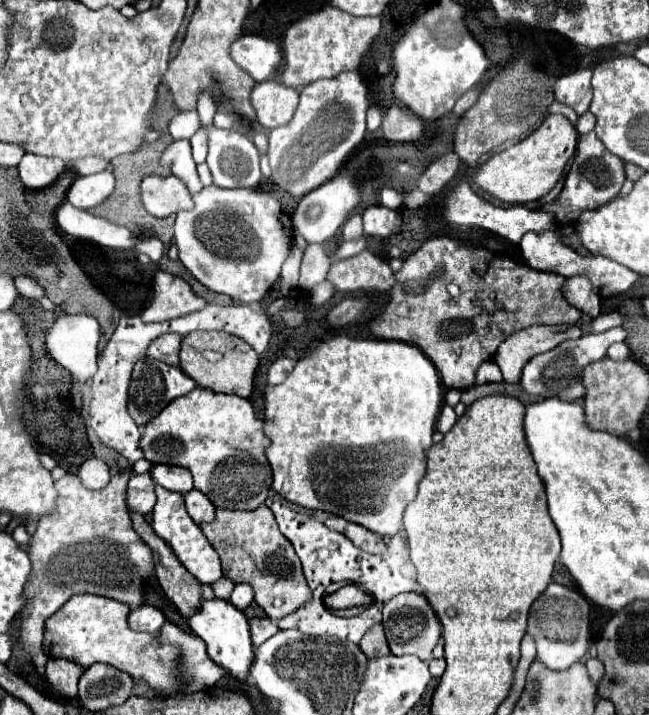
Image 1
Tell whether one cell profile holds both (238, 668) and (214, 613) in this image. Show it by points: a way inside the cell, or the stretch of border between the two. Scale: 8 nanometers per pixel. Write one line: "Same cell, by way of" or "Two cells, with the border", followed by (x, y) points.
Same cell, by way of (231, 657), (219, 624)

